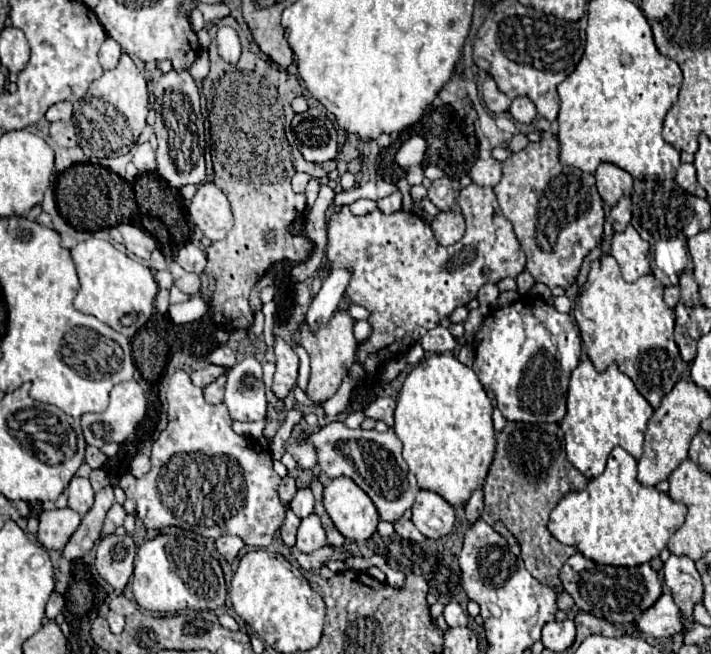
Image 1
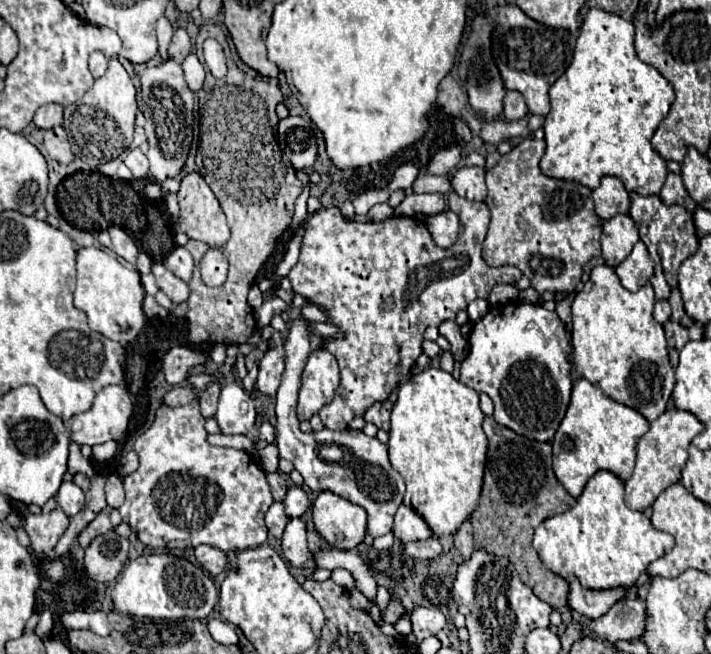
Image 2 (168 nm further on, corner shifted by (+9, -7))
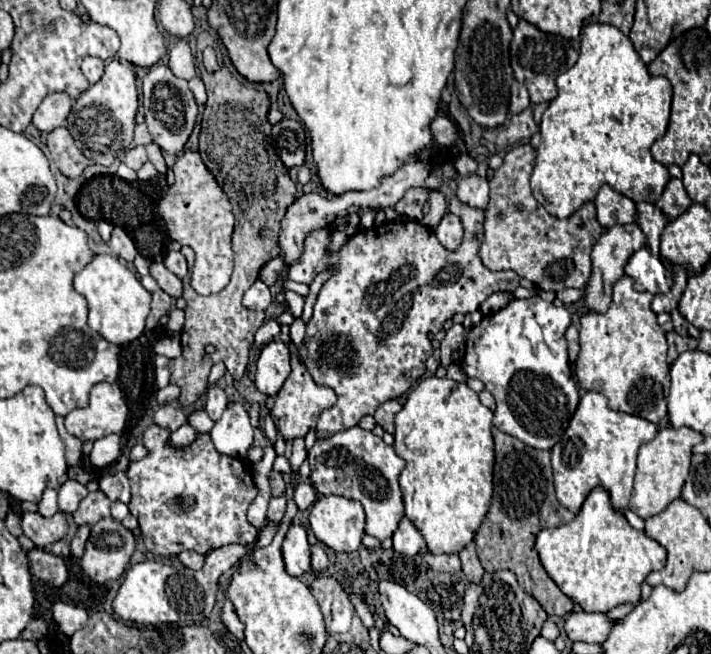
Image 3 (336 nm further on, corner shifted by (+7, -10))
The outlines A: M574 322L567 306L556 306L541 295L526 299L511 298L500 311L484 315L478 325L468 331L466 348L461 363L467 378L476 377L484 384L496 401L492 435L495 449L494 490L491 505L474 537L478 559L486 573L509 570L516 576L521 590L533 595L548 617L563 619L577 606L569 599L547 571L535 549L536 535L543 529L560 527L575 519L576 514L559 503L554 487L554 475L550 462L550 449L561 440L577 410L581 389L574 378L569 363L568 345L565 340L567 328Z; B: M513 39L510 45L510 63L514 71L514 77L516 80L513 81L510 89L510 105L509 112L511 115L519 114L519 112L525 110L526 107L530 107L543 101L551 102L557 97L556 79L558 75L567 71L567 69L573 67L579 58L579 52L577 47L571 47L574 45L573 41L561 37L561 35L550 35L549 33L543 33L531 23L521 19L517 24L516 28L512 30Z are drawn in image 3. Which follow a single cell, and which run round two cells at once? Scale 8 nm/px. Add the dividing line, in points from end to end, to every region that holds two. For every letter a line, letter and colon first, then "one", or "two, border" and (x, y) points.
A: two, border (492, 426), (494, 425), (502, 431), (515, 436), (529, 446), (549, 450)
B: two, border (516, 80), (519, 80), (526, 88), (532, 105)

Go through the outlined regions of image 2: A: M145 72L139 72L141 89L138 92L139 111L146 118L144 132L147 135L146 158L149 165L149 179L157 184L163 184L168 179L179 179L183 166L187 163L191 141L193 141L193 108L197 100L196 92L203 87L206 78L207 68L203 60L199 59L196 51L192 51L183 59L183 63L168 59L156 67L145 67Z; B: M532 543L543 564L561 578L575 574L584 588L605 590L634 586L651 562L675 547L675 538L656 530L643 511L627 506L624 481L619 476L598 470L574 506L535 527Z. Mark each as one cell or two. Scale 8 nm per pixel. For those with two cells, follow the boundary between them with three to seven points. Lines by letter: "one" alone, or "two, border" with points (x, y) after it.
A: two, border (181, 63), (180, 66), (185, 81), (188, 87), (195, 93)
B: one

